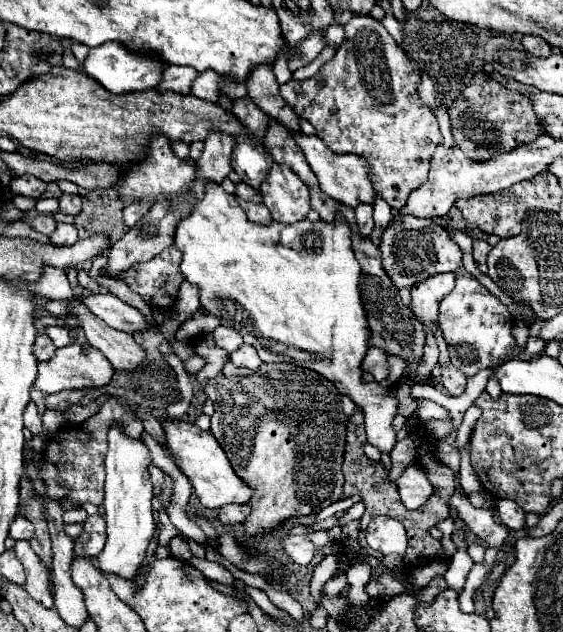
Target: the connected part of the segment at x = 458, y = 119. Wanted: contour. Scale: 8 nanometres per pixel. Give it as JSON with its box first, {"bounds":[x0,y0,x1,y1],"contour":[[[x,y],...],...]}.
{"bounds":[447,71,543,161],"contour":[[[481,71],[475,73],[467,89],[463,89],[463,93],[453,101],[453,107],[449,107],[447,113],[451,117],[455,143],[469,159],[475,161],[491,159],[497,153],[507,153],[507,149],[515,149],[515,145],[535,141],[535,137],[543,135],[543,127],[539,125],[539,117],[533,111],[531,101]]]}

